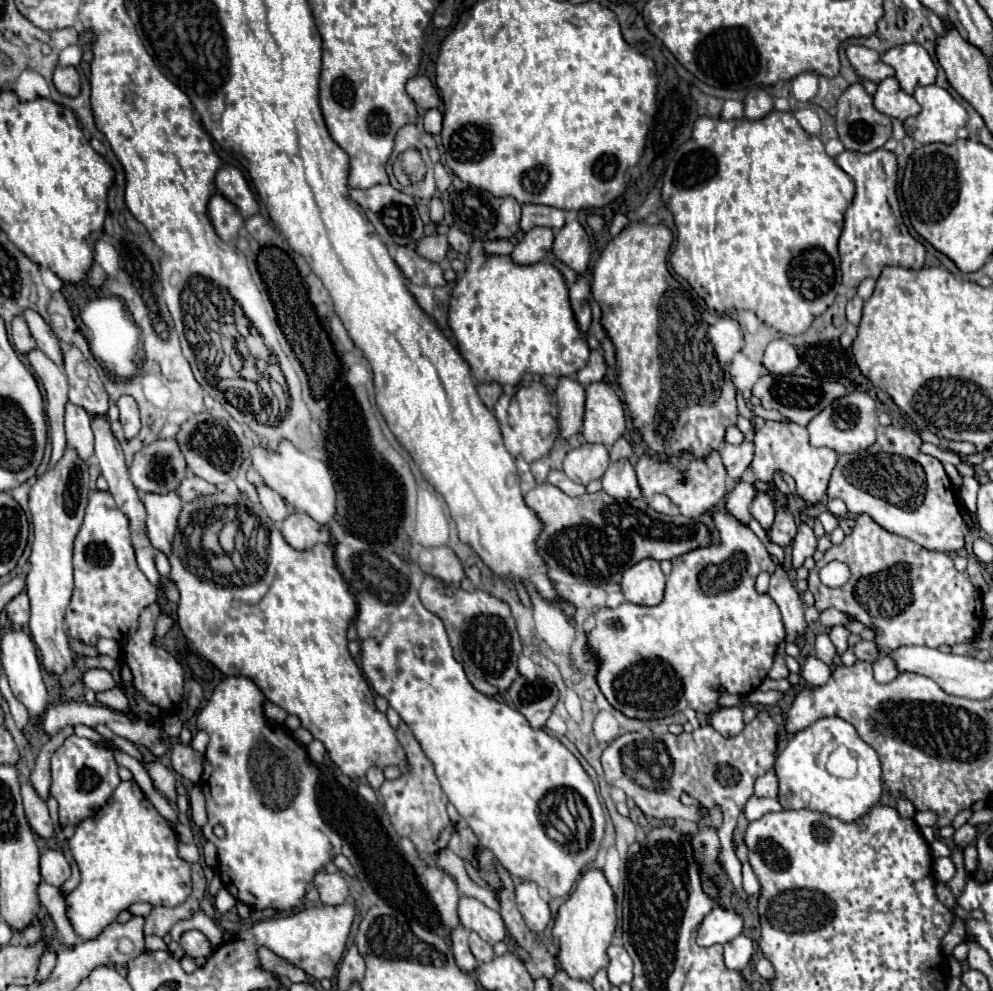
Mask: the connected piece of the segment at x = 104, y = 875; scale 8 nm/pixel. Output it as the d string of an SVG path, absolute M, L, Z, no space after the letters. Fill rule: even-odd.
M134 781L120 783L106 807L102 807L94 817L76 825L76 833L68 845L80 869L80 883L66 895L66 917L76 935L84 941L96 939L108 925L116 921L118 913L128 909L132 903L146 901L154 907L176 907L184 903L192 891L190 865L178 857L176 833L168 827L166 819L152 807L152 803L144 797L142 789Z

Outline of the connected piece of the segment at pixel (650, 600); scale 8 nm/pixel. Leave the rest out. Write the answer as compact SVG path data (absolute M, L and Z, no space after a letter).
M644 559L630 567L620 585L628 603L658 605L664 597L664 573L654 559Z

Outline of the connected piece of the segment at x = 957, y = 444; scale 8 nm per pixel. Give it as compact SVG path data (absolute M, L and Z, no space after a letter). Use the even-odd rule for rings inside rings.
M948 441L946 449L952 451L952 453L956 453L956 455L960 455L960 457L970 455L970 453L976 453L976 449L972 447L972 443L964 443L964 441Z

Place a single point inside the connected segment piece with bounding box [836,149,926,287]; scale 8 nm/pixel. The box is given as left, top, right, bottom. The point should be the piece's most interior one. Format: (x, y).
(871, 239)

